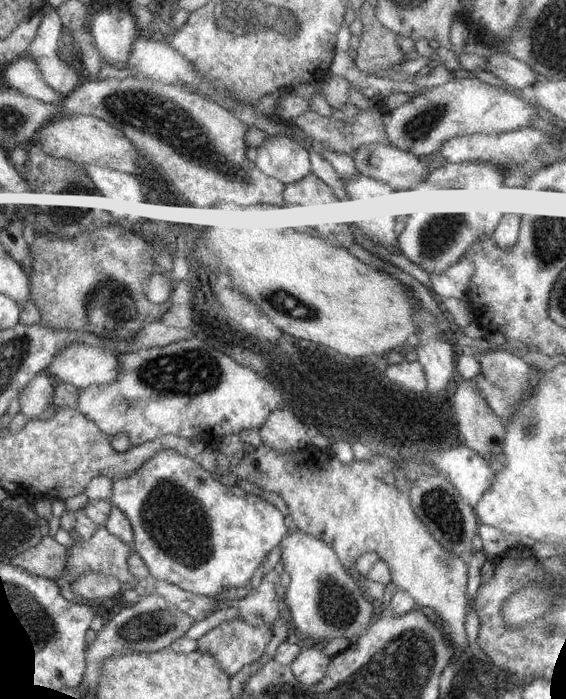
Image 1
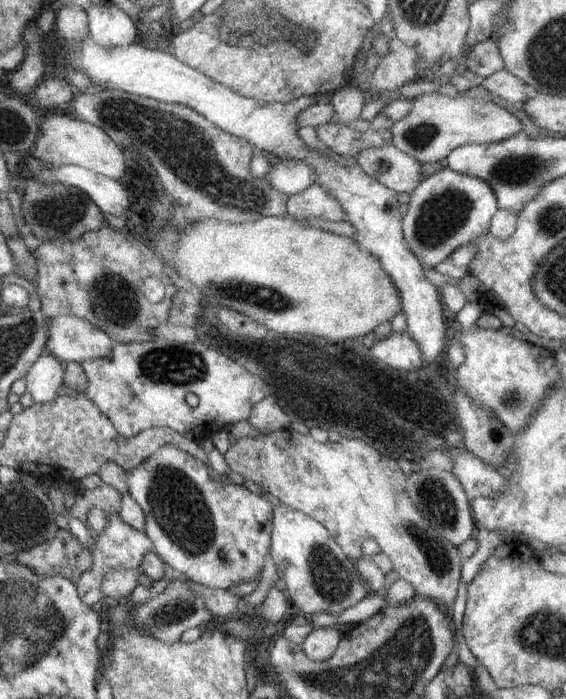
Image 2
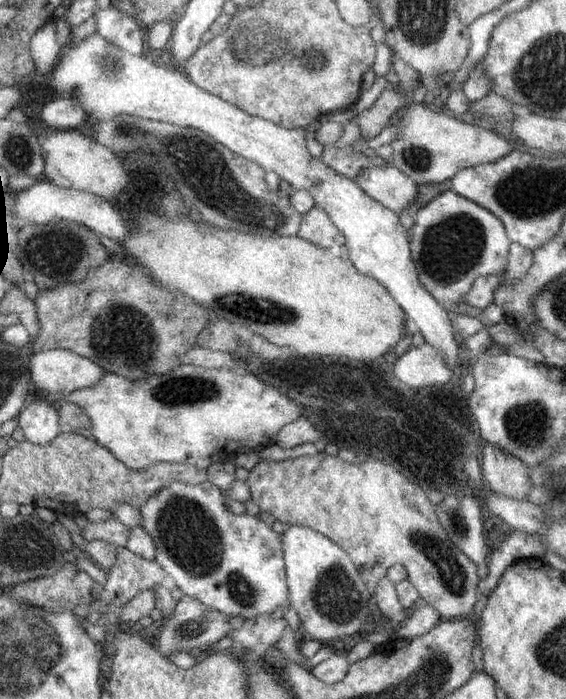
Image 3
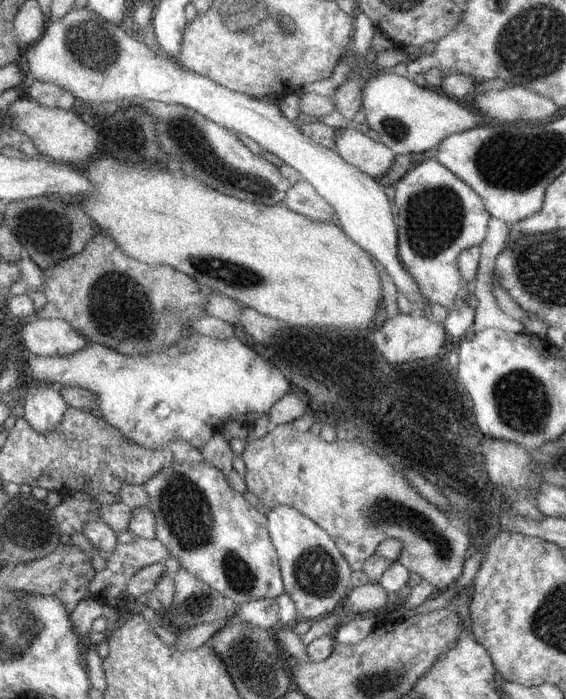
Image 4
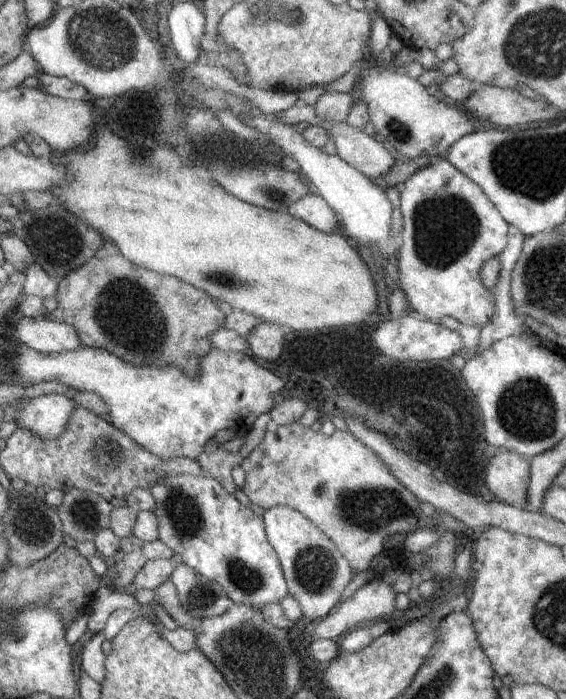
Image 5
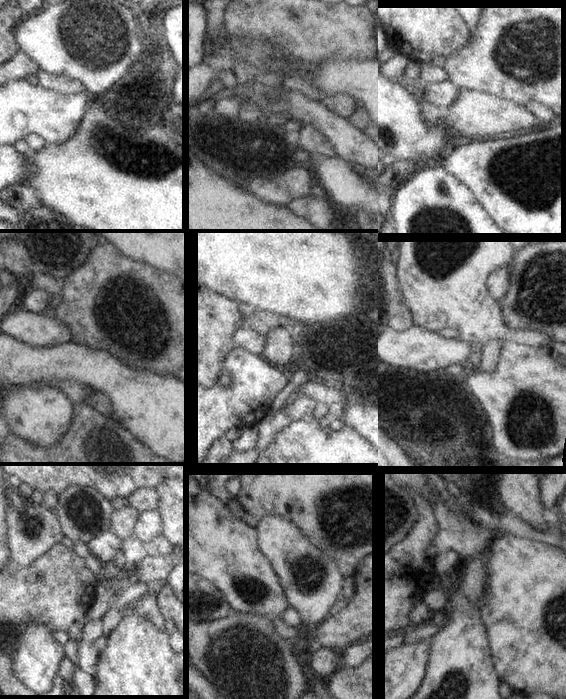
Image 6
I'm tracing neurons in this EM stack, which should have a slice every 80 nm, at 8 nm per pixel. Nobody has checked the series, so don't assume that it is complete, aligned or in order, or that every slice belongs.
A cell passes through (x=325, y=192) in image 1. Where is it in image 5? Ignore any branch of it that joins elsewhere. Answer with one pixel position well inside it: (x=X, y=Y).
(x=313, y=209)

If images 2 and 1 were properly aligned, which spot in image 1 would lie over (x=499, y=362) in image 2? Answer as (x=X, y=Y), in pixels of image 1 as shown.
(x=501, y=376)

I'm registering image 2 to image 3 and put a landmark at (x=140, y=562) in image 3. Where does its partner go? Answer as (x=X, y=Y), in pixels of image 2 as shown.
(x=136, y=535)

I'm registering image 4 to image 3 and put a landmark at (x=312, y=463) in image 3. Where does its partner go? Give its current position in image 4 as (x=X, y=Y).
(x=297, y=444)

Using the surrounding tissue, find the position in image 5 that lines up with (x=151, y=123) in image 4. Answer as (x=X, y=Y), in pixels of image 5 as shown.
(x=161, y=122)

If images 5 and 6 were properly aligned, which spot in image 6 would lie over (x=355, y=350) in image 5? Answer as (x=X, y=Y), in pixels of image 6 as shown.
(x=363, y=347)

